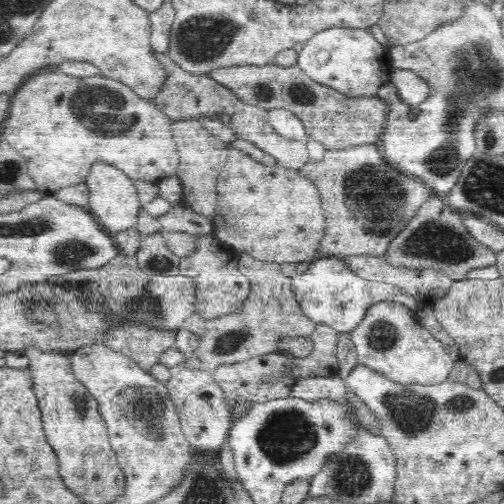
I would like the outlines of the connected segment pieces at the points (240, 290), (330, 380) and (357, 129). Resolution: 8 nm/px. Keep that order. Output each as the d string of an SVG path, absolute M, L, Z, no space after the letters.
M215 233L200 235L195 242L195 251L181 257L179 264L180 275L190 277L196 287L195 312L204 320L220 318L238 312L250 294L250 279L238 269L239 253L229 245L215 240Z
M308 376L295 382L293 396L299 399L317 401L320 399L334 399L338 403L347 403L347 386L342 377Z
M274 64L265 66L243 65L219 69L210 75L212 80L227 88L238 96L242 102L258 108L273 110L285 109L294 113L304 124L307 139L320 142L326 150L344 150L368 144L379 144L385 132L388 104L377 96L358 96L350 98L336 90L311 80L297 65L280 67Z

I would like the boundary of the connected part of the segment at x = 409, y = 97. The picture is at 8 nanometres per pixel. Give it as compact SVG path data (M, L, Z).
M396 68L391 74L391 83L398 89L400 100L414 107L425 102L432 94L432 88L410 70Z

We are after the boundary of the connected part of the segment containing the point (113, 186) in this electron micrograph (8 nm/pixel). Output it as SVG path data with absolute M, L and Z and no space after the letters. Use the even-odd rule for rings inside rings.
M94 162L90 168L90 174L86 176L84 182L89 188L89 204L86 210L97 220L97 224L110 234L122 232L136 226L142 205L139 202L134 180L128 178L115 166L110 166L105 162Z

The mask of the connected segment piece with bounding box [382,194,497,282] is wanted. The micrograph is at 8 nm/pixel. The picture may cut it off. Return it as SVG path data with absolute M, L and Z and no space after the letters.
M432 194L408 224L394 236L382 256L394 267L434 269L443 272L456 282L466 281L466 274L474 268L494 266L497 253L480 244L465 227L462 216L447 202L447 197Z

